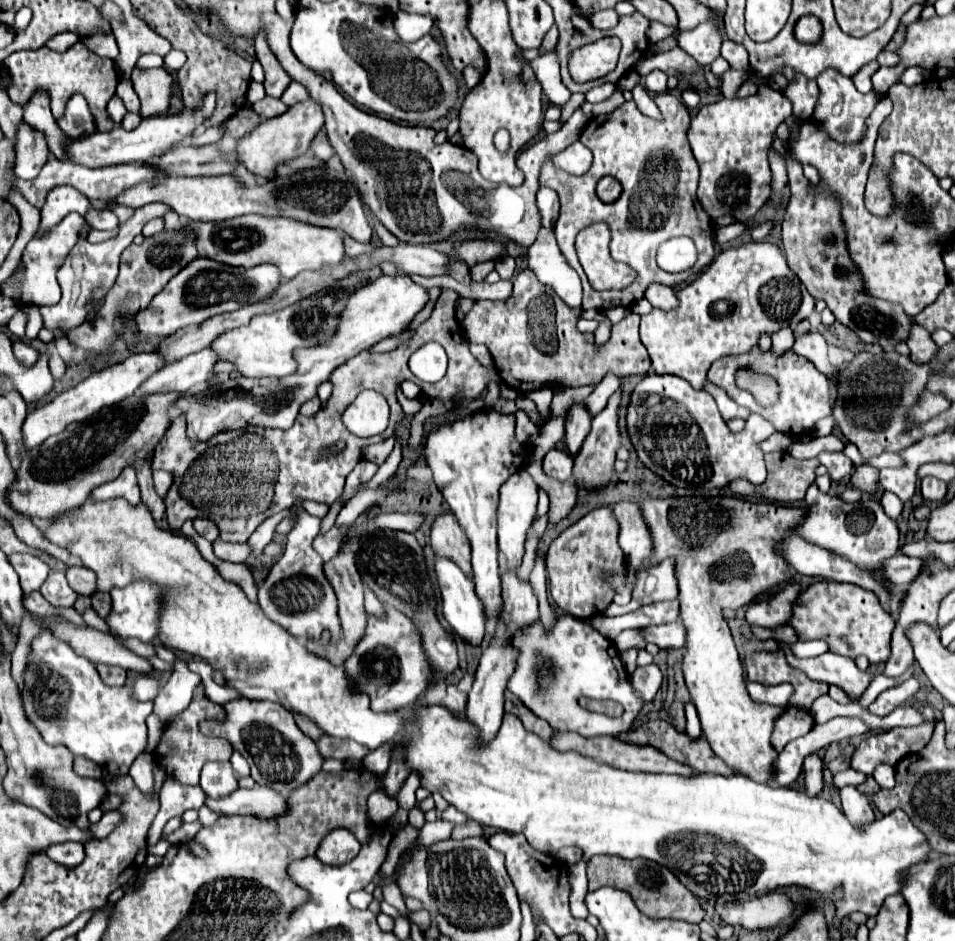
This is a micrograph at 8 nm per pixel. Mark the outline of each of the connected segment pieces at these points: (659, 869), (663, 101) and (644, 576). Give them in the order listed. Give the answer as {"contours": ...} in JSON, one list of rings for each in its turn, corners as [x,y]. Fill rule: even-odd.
{"contours":[[[[592,856],[588,866],[588,892],[602,886],[612,886],[628,892],[636,906],[650,918],[678,918],[696,924],[704,920],[704,910],[698,898],[684,884],[680,884],[680,880],[676,880],[676,876],[668,868],[656,862],[644,858],[626,860],[620,856]]],[[[662,92],[654,96],[654,102],[662,114],[660,120],[648,118],[642,114],[634,100],[624,102],[618,110],[614,110],[604,122],[588,122],[582,132],[582,144],[586,144],[592,154],[594,162],[592,168],[584,176],[572,176],[562,170],[556,170],[552,162],[544,164],[540,184],[550,186],[560,196],[560,216],[554,224],[554,234],[558,240],[558,248],[566,262],[576,270],[582,279],[584,288],[584,310],[608,310],[610,306],[624,306],[644,298],[646,288],[652,282],[666,284],[666,286],[680,286],[690,276],[702,272],[716,254],[714,248],[714,224],[710,216],[702,210],[696,188],[698,188],[698,166],[692,156],[686,132],[690,114],[686,104],[670,94]],[[602,176],[614,176],[622,182],[624,188],[624,204],[604,204],[596,196],[596,184]],[[596,222],[606,222],[610,226],[610,254],[616,262],[626,262],[638,272],[638,278],[624,290],[610,290],[610,292],[596,292],[588,284],[582,266],[579,263],[574,247],[576,234]],[[674,236],[690,236],[698,248],[698,262],[688,272],[670,274],[658,268],[656,252],[662,242]]],[[[666,558],[660,564],[650,566],[648,570],[638,570],[630,604],[624,606],[622,610],[618,610],[618,606],[612,602],[604,611],[604,615],[618,616],[618,614],[626,614],[626,612],[638,610],[644,604],[674,600],[676,596],[678,596],[676,562],[674,562],[674,558]]]]}

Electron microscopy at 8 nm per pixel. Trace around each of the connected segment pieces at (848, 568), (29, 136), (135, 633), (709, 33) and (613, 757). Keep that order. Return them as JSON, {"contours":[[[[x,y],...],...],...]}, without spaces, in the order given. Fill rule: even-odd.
{"contours":[[[[788,534],[786,538],[780,540],[780,544],[776,546],[776,552],[784,558],[784,562],[794,568],[798,574],[806,574],[806,576],[814,576],[814,578],[824,578],[824,580],[836,580],[836,582],[852,582],[852,584],[858,584],[862,588],[868,588],[872,590],[880,600],[882,604],[888,602],[888,592],[882,584],[878,584],[874,578],[870,578],[868,574],[864,574],[860,568],[852,566],[852,562],[844,560],[842,556],[836,556],[832,554],[830,550],[824,550],[816,544],[810,544],[806,542],[802,536],[796,536],[796,534]]],[[[22,122],[16,130],[16,176],[34,178],[48,160],[48,144],[42,132]]],[[[134,582],[126,588],[116,588],[110,592],[112,596],[112,610],[104,618],[108,632],[116,638],[138,638],[140,642],[150,642],[156,636],[156,618],[160,608],[160,594],[162,588],[156,588],[154,582]]],[[[706,20],[692,30],[678,34],[678,46],[698,64],[712,64],[720,56],[722,30],[714,20]]],[[[556,732],[554,738],[550,740],[552,748],[566,752],[566,750],[574,750],[582,756],[590,756],[596,758],[600,762],[606,762],[614,768],[620,770],[630,770],[630,772],[668,772],[668,774],[680,774],[680,776],[692,776],[694,770],[690,766],[684,766],[682,762],[676,762],[672,758],[668,758],[666,754],[662,754],[658,748],[654,746],[636,746],[636,744],[628,744],[622,742],[618,738],[612,736],[594,736],[594,738],[584,738],[580,734],[572,734],[572,732]]]]}

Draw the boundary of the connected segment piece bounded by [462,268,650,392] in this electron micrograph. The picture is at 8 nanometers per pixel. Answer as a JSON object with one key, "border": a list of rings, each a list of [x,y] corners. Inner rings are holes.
{"border":[[[524,268],[514,278],[514,290],[512,290],[510,298],[476,300],[462,322],[462,334],[468,342],[478,342],[478,344],[488,346],[488,350],[494,358],[494,366],[496,366],[500,378],[504,380],[504,384],[510,384],[510,380],[520,380],[518,390],[532,392],[536,388],[542,388],[548,384],[558,384],[558,382],[564,382],[566,386],[598,384],[610,370],[616,376],[646,374],[650,370],[650,356],[638,336],[638,324],[640,324],[638,314],[632,312],[622,322],[612,326],[610,340],[602,346],[596,346],[594,334],[582,334],[576,328],[576,322],[583,314],[582,306],[570,308],[562,302],[562,298],[554,296],[556,312],[550,316],[550,312],[546,308],[538,308],[538,304],[542,306],[542,302],[536,302],[536,300],[542,298],[542,292],[546,296],[550,296],[554,290],[540,284],[530,268]],[[552,324],[556,324],[558,348],[554,352],[548,352],[548,350],[544,350],[542,342],[546,336],[552,338]]]}

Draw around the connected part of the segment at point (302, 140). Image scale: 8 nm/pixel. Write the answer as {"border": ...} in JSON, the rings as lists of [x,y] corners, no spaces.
{"border":[[[314,100],[300,102],[292,106],[288,112],[284,112],[282,116],[276,116],[272,120],[262,120],[252,132],[242,136],[236,142],[236,156],[240,164],[248,168],[248,172],[270,180],[274,178],[276,168],[280,164],[284,164],[286,160],[298,158],[302,152],[306,152],[312,138],[318,134],[322,126],[324,126],[324,114],[320,112],[320,106]]]}

